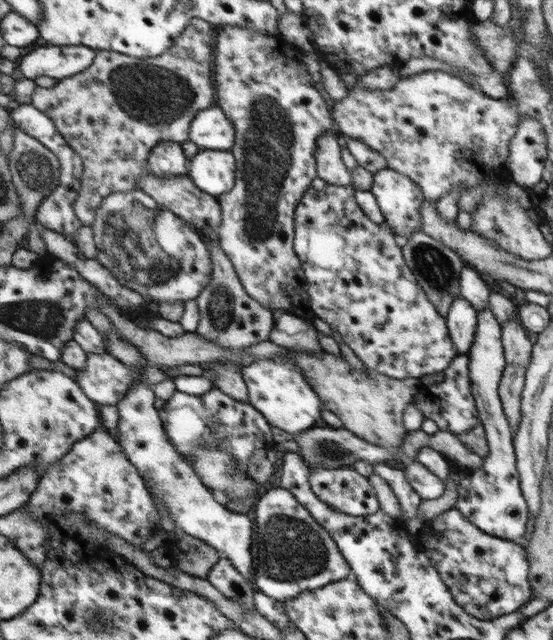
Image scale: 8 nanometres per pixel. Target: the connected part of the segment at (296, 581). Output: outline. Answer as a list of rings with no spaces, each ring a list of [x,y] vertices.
[[[285,487],[263,489],[254,502],[251,515],[257,522],[257,548],[261,548],[257,550],[261,572],[257,572],[257,578],[253,576],[253,582],[263,594],[285,602],[302,592],[353,578],[352,567],[335,539]]]

